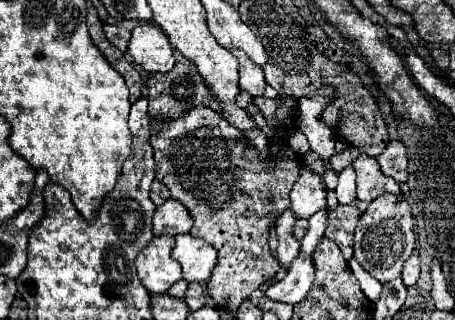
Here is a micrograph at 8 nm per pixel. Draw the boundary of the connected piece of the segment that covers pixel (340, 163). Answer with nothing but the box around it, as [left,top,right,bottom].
[329,147,359,173]

